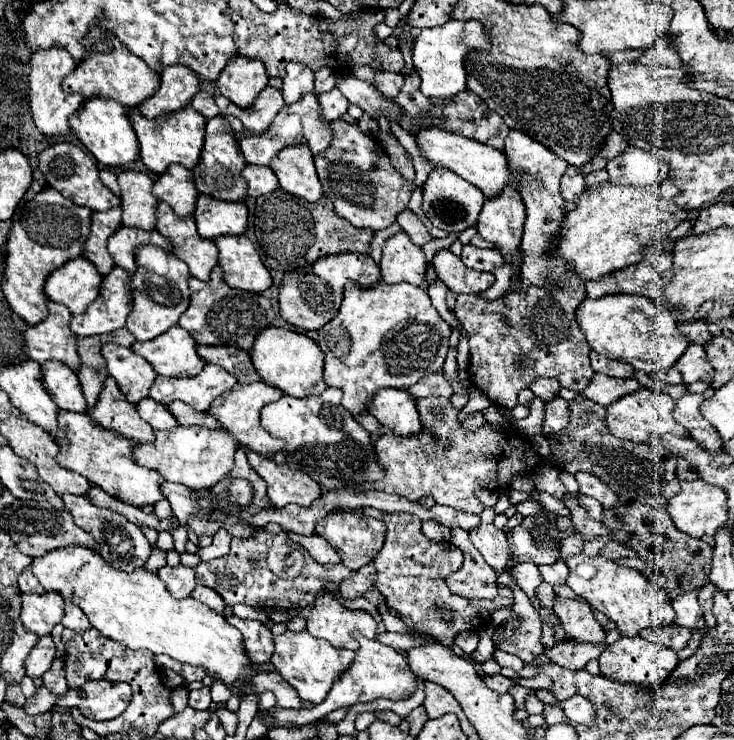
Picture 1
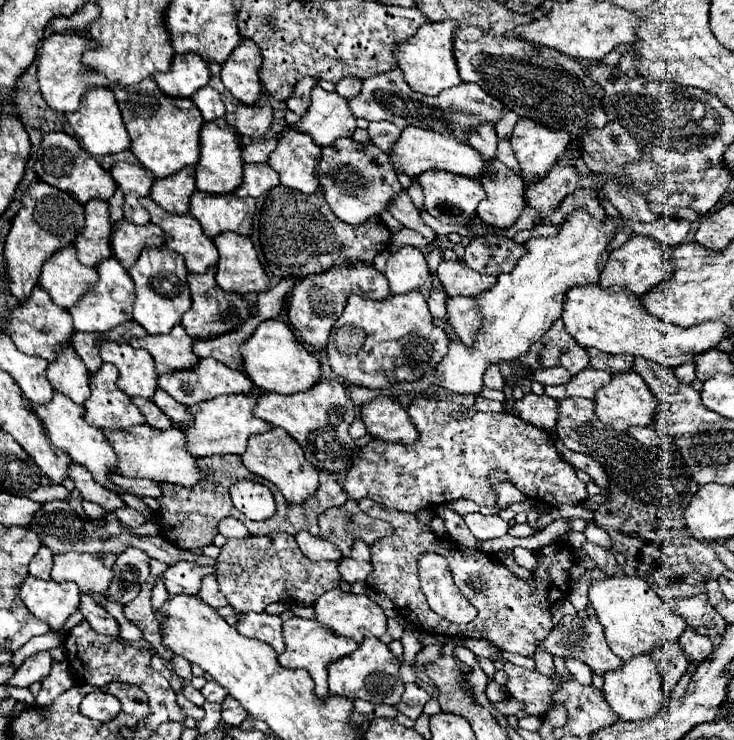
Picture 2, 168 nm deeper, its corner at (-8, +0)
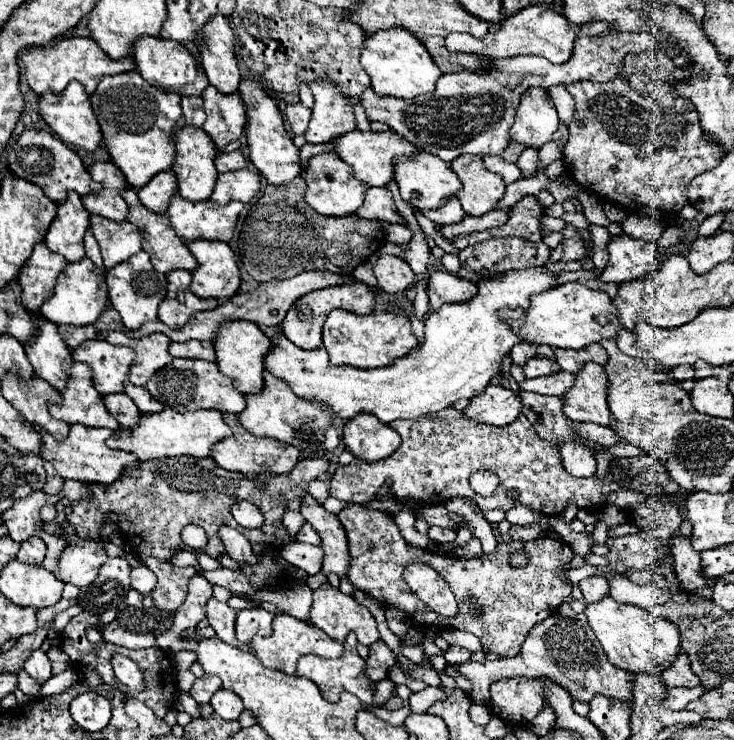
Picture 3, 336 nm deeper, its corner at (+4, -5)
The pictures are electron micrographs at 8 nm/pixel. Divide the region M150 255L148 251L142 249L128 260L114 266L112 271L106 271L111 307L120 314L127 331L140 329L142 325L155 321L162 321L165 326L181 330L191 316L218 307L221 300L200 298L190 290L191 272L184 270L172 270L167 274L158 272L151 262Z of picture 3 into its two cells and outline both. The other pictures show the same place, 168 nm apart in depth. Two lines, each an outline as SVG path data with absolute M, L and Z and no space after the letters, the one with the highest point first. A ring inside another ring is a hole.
M142 249L141 252L134 254L114 266L113 270L106 271L106 283L108 284L108 291L111 294L111 307L122 317L124 326L126 326L127 331L134 331L140 329L142 325L147 325L147 323L159 321L159 306L163 303L164 298L166 298L167 293L167 274L158 272L151 262L151 258L148 251Z
M172 270L167 272L167 293L159 306L159 321L174 330L181 330L196 313L215 310L221 300L204 299L190 290L191 272Z

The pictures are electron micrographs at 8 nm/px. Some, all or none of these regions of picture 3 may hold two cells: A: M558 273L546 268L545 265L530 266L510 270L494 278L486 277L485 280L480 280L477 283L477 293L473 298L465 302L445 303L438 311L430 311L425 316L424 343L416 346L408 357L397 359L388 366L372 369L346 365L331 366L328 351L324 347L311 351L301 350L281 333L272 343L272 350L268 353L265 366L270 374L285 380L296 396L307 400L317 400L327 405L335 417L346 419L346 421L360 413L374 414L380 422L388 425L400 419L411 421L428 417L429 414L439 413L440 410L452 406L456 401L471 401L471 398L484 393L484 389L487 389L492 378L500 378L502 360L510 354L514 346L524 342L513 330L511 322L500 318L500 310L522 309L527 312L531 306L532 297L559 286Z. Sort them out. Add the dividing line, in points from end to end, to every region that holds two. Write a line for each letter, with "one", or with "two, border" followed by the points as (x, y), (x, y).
A: one

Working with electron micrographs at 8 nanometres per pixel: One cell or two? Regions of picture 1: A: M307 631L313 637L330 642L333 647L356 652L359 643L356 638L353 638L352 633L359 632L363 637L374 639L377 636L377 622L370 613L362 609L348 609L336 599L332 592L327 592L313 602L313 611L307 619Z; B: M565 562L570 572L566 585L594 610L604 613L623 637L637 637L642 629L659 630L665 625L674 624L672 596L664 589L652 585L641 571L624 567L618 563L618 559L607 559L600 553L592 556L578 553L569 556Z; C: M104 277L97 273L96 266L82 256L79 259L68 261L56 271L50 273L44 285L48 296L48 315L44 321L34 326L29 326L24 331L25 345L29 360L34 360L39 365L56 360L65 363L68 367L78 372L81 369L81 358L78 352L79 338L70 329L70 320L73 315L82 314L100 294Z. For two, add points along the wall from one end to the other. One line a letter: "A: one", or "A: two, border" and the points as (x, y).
A: one
B: one
C: two, border (49, 300), (63, 304), (73, 314)

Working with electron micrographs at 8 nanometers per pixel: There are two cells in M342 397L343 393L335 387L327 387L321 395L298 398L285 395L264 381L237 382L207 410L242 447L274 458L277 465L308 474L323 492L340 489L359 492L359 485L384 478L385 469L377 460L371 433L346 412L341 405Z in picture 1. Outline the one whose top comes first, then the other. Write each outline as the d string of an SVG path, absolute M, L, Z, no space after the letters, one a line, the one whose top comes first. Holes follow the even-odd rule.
M257 381L250 384L235 383L232 389L224 392L209 406L208 413L221 423L225 432L231 433L236 441L248 451L260 453L260 456L273 458L273 455L285 447L285 441L274 437L271 432L262 428L261 410L264 405L278 401L285 393L277 387L268 386L264 381Z
M327 387L321 395L303 398L284 395L261 410L262 428L285 441L284 449L273 455L274 462L308 474L323 492L340 489L359 492L359 485L385 476L384 466L377 460L371 433L346 412L341 405L342 397L340 389Z

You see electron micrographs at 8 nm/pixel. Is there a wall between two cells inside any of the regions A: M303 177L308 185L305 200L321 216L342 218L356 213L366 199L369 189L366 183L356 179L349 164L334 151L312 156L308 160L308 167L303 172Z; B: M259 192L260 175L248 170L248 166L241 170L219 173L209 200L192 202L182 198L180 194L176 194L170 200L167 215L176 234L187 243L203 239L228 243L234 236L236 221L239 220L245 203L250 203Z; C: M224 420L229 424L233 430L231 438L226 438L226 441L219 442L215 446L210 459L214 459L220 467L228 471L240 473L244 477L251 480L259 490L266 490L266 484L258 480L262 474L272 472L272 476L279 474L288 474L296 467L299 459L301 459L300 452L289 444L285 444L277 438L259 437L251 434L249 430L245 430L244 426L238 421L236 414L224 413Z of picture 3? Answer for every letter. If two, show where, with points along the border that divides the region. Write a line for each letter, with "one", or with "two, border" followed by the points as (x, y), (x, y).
A: one
B: two, border (209, 199), (223, 204), (233, 200), (244, 203)
C: one

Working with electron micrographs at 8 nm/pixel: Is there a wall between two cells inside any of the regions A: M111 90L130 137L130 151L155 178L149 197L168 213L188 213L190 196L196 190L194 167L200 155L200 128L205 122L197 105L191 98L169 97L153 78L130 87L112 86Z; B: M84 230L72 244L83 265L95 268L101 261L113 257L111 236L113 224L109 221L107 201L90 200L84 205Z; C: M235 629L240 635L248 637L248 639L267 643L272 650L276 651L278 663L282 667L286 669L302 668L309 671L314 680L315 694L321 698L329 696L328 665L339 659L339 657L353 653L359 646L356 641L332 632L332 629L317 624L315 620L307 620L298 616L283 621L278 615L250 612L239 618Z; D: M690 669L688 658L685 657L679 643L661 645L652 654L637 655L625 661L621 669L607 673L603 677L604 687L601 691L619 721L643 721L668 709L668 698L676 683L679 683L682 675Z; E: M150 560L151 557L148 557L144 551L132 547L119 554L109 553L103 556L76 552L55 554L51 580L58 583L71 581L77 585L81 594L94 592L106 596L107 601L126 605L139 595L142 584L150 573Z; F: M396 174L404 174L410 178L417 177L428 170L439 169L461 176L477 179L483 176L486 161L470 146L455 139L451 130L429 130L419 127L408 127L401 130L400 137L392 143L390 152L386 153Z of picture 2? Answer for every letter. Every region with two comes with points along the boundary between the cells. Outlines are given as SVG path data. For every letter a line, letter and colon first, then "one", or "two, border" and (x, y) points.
A: two, border (193, 167), (191, 165), (184, 166), (163, 178), (155, 179)
B: one
C: two, border (283, 621), (282, 635), (284, 647), (277, 654)
D: two, border (651, 654), (651, 658), (661, 673), (661, 685), (665, 698), (660, 705), (660, 711)
E: two, border (117, 554), (112, 564), (113, 574), (110, 584), (106, 589), (106, 595)
F: one

